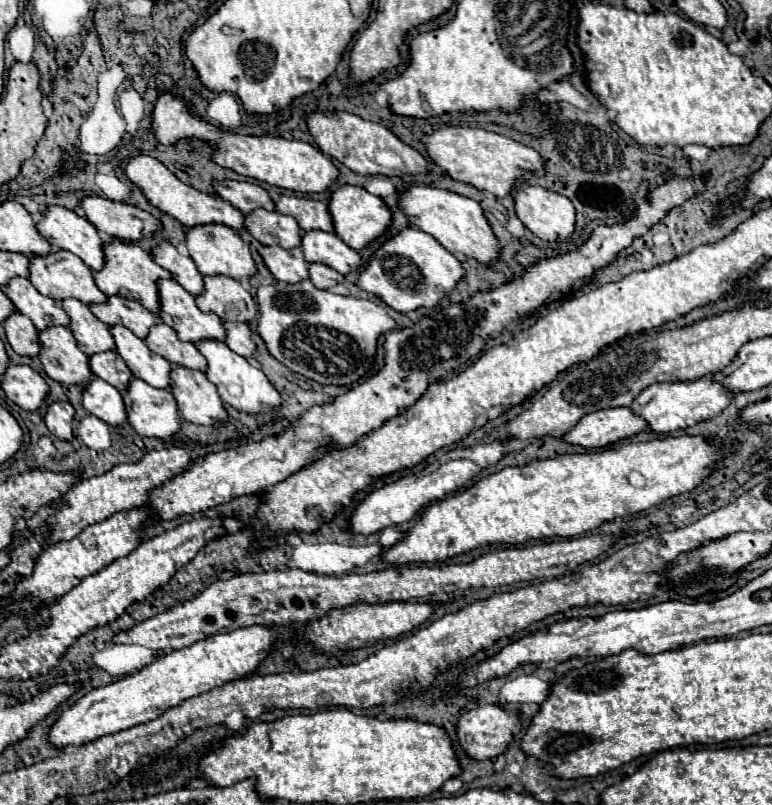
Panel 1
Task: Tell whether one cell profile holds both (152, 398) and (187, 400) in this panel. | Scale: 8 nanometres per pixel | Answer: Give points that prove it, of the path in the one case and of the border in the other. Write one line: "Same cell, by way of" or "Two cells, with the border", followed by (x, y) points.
Two cells, with the border (171, 391), (172, 395), (174, 396), (175, 402), (178, 404), (179, 414), (181, 415), (181, 418), (184, 421)

